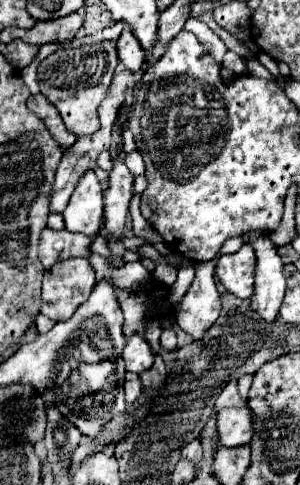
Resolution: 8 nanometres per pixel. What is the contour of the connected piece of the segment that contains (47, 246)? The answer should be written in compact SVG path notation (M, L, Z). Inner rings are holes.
M44 229L40 235L40 247L38 247L38 257L42 265L48 269L58 261L72 259L72 257L88 257L90 255L90 245L94 237L86 237L80 233L70 233L66 229L54 231L54 229Z

